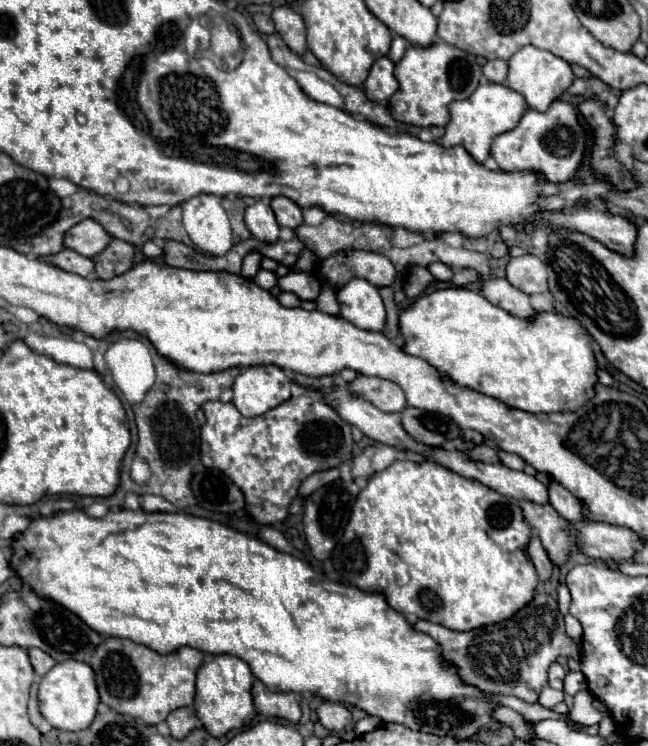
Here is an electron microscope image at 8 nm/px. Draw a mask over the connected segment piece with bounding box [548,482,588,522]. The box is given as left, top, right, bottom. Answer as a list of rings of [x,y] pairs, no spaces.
[[[552,482],[548,486],[548,490],[550,490],[550,504],[554,506],[554,510],[562,518],[566,518],[570,522],[574,522],[574,520],[588,520],[588,518],[582,516],[582,504],[580,504],[580,500],[574,498],[564,486],[560,486],[558,482]]]

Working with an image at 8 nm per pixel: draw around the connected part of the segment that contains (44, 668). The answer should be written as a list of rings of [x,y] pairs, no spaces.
[[[32,648],[32,650],[28,650],[28,654],[30,654],[30,662],[32,662],[32,666],[34,666],[34,672],[38,674],[38,676],[44,676],[56,662],[48,656],[48,654],[44,654],[42,650],[36,650],[36,648]]]

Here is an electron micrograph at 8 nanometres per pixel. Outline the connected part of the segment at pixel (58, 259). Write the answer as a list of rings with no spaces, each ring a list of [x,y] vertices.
[[[62,250],[60,254],[52,256],[52,258],[44,258],[44,262],[50,262],[54,266],[60,266],[62,270],[68,270],[72,274],[80,274],[80,276],[88,276],[94,272],[94,262],[92,258],[86,258],[74,250]]]

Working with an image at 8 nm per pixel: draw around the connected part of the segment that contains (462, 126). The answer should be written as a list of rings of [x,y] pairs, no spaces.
[[[480,84],[474,94],[466,100],[452,102],[448,106],[450,110],[450,122],[446,126],[446,134],[440,140],[442,146],[464,146],[472,158],[478,162],[484,162],[490,156],[490,144],[498,134],[504,134],[512,128],[516,128],[516,122],[520,122],[522,114],[526,112],[526,100],[520,92],[504,86],[504,84]]]

